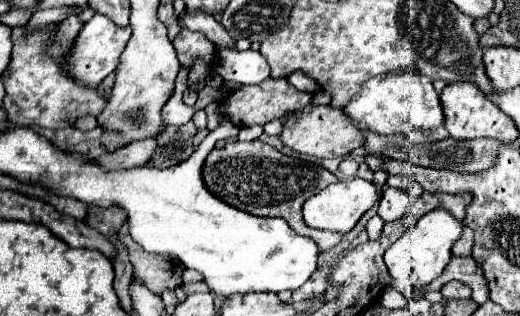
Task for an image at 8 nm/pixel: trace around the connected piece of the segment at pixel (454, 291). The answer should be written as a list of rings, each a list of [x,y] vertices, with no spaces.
[[[449,281],[443,289],[441,289],[445,299],[469,299],[471,297],[471,287],[461,283],[461,281]]]

